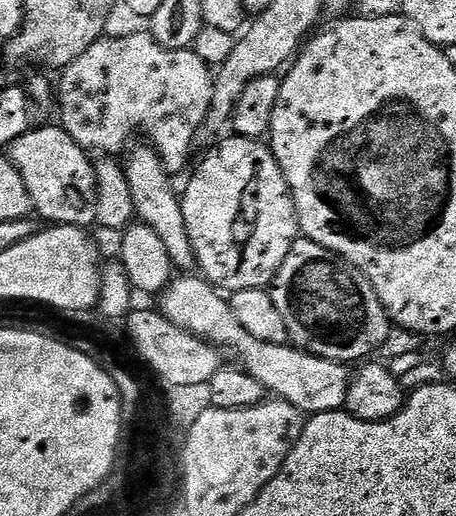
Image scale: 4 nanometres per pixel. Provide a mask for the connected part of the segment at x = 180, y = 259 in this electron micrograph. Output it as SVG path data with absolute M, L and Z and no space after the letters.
M143 144L136 150L133 148L127 154L128 161L126 160L126 179L130 179L134 211L141 224L148 225L154 231L158 231L158 235L162 235L162 244L166 247L172 264L177 270L195 270L197 263L194 247L190 243L190 235L186 235L186 219L182 219L181 194L172 186L173 174L164 168L160 152L153 149L151 144Z

